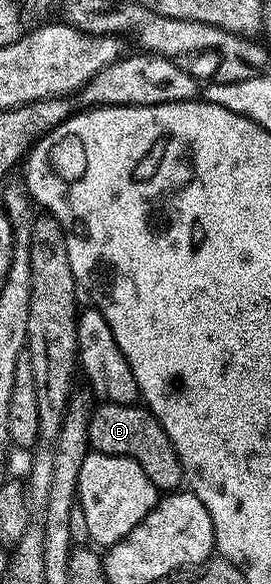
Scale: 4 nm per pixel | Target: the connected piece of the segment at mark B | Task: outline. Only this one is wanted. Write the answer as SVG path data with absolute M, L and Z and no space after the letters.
M102 402L98 409L90 412L88 422L88 438L91 449L95 452L127 456L135 460L152 478L159 490L178 490L183 487L182 463L168 438L168 434L160 426L160 422L152 415L149 408L133 404L111 404Z

